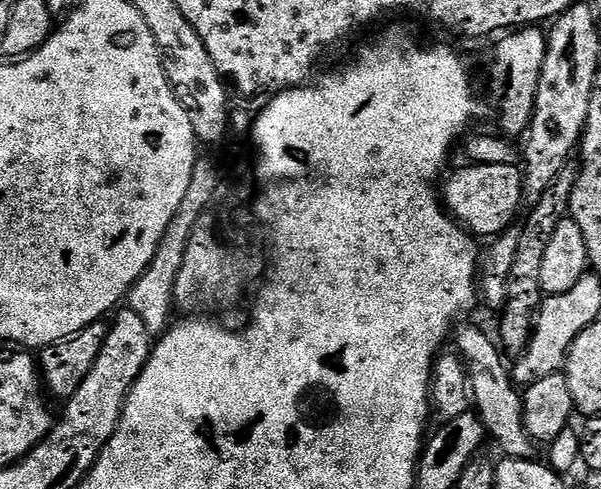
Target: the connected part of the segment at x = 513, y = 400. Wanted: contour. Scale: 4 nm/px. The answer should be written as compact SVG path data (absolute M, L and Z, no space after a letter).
M468 328L460 336L460 348L466 361L471 395L474 397L474 408L484 421L484 431L489 437L496 439L498 447L504 451L505 457L514 460L533 459L534 441L524 425L524 402L519 387L514 386L510 368L504 365L505 357L501 349L480 328Z

